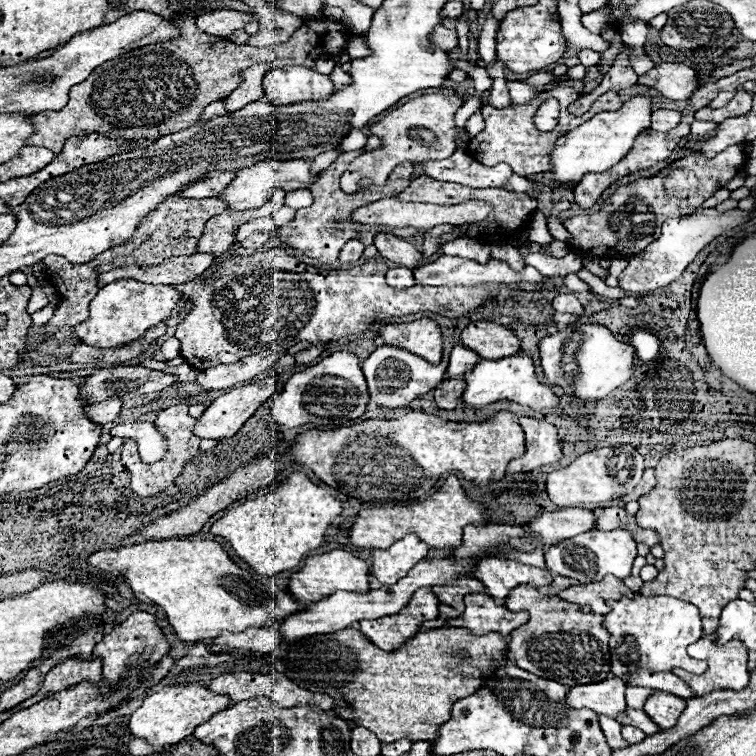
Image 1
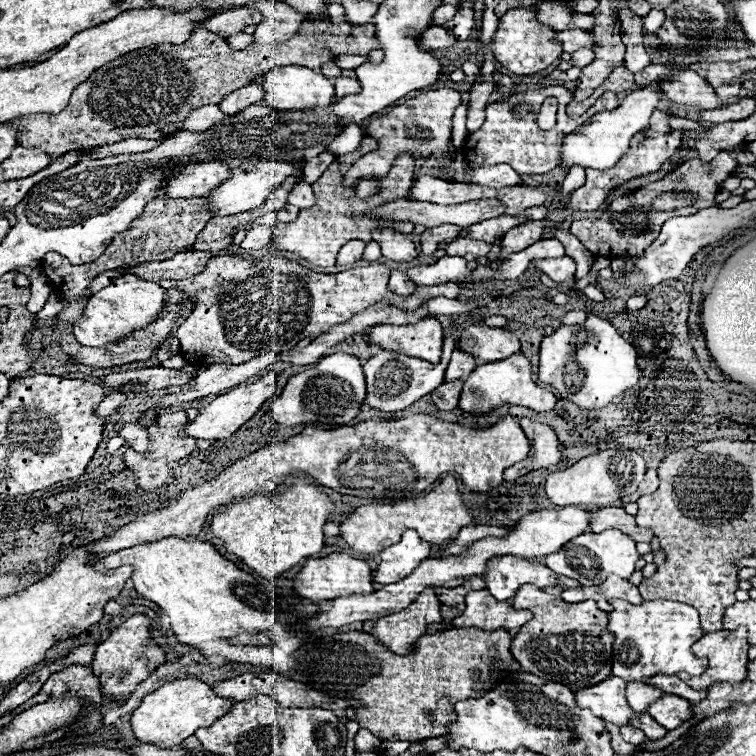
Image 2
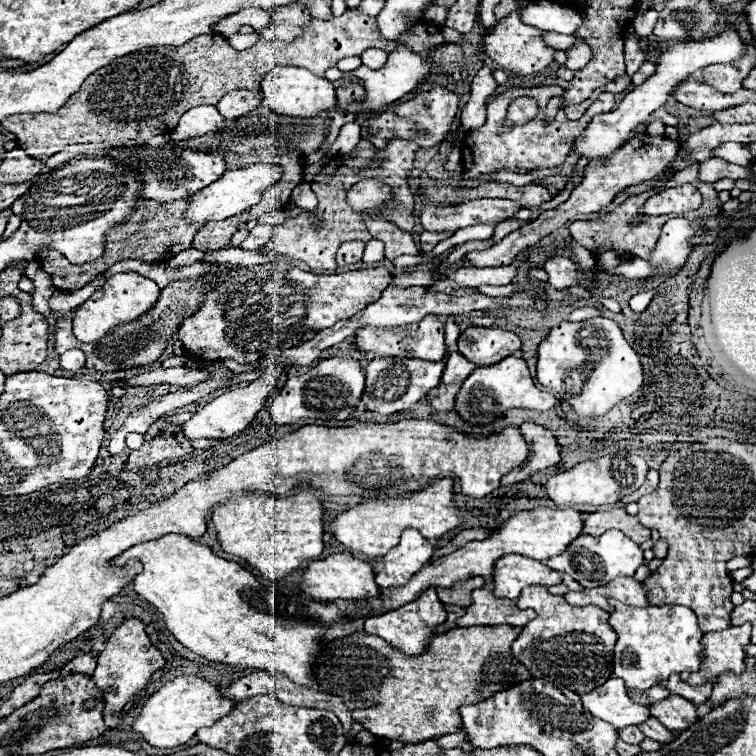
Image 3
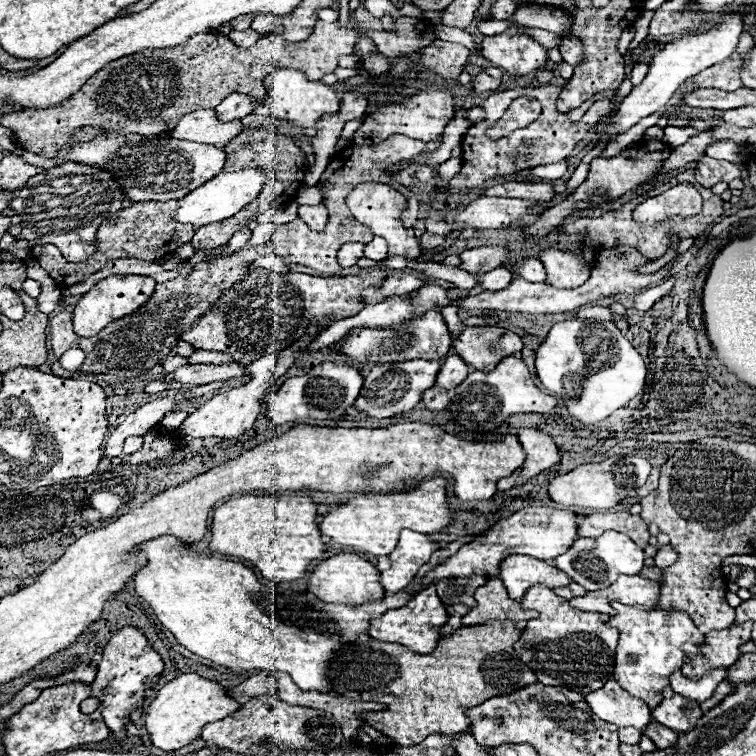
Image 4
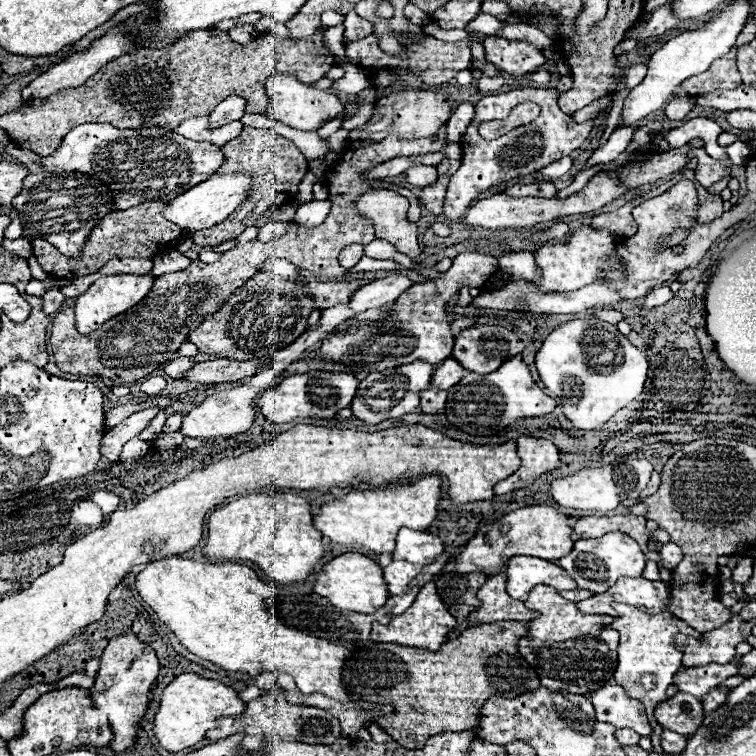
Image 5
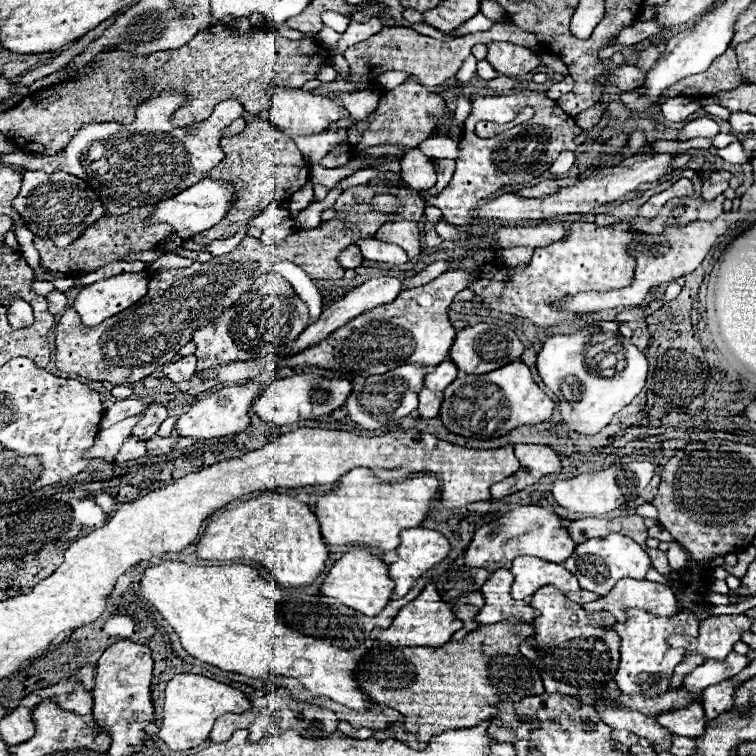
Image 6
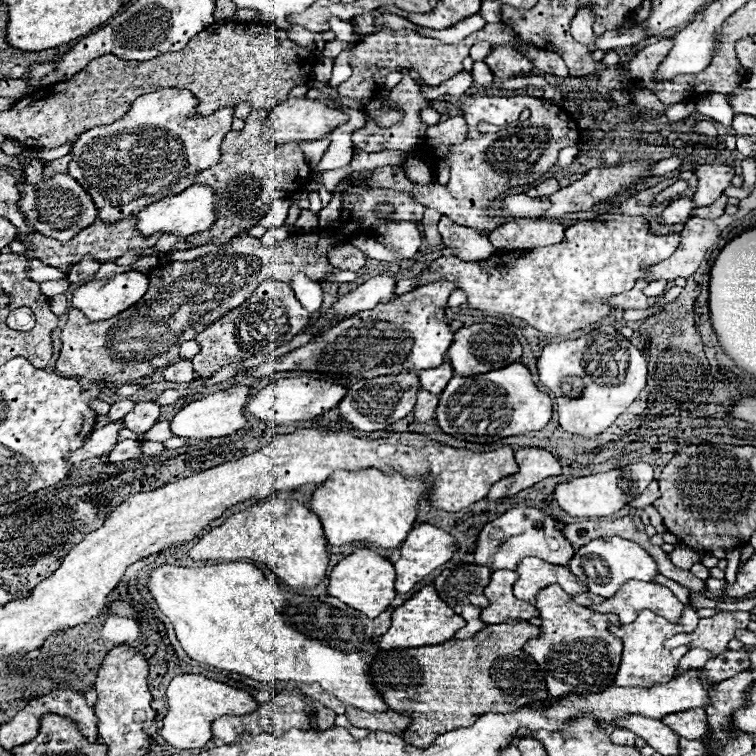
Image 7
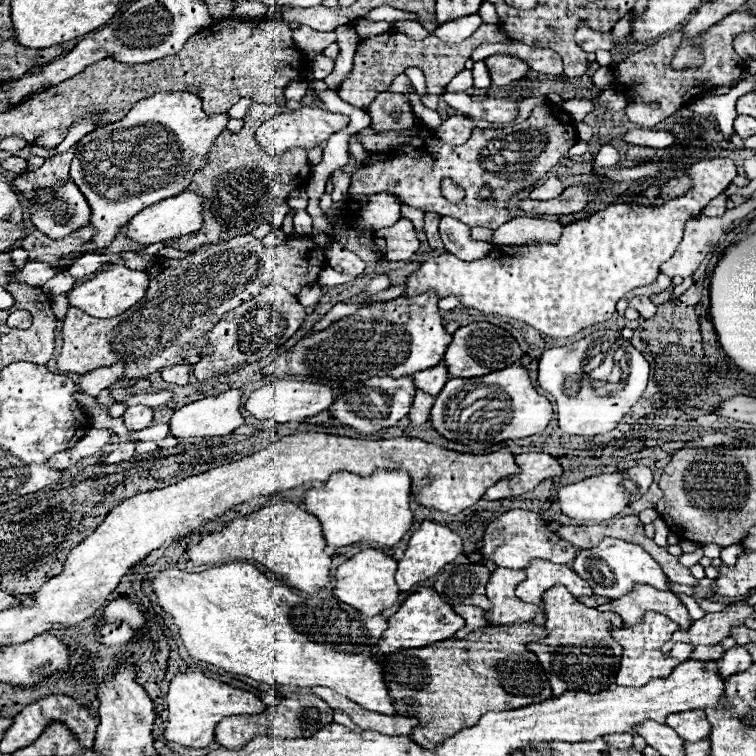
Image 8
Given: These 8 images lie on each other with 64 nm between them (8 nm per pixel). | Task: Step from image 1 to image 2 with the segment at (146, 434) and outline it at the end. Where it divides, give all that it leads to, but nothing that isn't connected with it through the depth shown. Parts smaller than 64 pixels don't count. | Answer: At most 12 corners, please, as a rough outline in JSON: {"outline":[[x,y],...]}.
{"outline":[[126,424],[120,436],[132,450],[148,452],[148,430]]}

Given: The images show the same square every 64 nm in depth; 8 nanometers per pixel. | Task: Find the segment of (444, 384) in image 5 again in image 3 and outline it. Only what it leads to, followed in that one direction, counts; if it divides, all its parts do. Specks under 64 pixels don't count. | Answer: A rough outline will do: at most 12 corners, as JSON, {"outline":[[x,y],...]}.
{"outline":[[452,352],[440,384],[458,384],[476,370],[462,354]]}

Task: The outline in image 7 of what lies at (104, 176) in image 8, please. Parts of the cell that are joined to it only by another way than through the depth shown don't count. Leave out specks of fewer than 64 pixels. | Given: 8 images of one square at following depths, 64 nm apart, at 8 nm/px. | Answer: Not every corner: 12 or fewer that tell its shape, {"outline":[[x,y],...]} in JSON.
{"outline":[[190,90],[80,134],[68,174],[100,222],[180,194],[220,158],[232,110]]}

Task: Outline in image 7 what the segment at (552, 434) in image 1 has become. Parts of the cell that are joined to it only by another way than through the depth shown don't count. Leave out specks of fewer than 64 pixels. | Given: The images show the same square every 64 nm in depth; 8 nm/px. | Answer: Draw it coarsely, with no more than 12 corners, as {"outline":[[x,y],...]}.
{"outline":[[542,448],[514,456],[520,472],[496,482],[488,500],[518,494],[548,476],[560,462]]}

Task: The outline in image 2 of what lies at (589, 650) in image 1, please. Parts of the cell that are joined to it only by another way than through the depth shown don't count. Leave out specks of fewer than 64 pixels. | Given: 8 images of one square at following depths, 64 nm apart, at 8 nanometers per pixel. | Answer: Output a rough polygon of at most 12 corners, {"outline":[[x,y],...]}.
{"outline":[[528,584],[524,672],[570,690],[612,676],[608,614]]}

